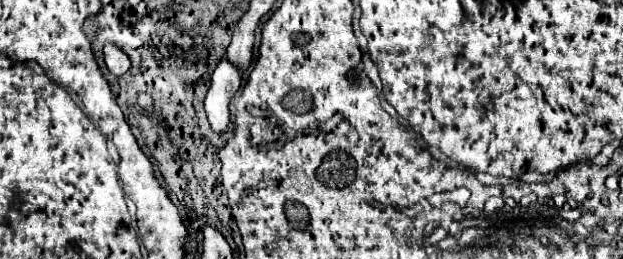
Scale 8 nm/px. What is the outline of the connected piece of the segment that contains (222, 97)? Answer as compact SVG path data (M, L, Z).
M219 58L211 76L211 88L205 98L205 110L209 124L215 132L223 132L229 124L229 100L241 86L241 72L229 58Z

